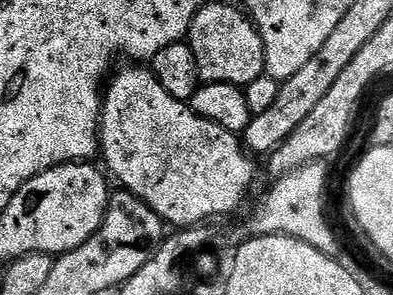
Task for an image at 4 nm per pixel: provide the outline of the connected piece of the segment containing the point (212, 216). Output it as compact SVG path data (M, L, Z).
M128 68L132 69L124 69L120 74L117 72L107 82L102 97L99 152L102 157L104 153L107 172L113 178L116 176L125 190L148 204L169 226L203 225L234 212L247 199L256 181L256 165L241 138L226 131L226 127L218 127L218 123L210 123L210 119L202 119L189 102L174 99L170 91L158 83L151 68Z

